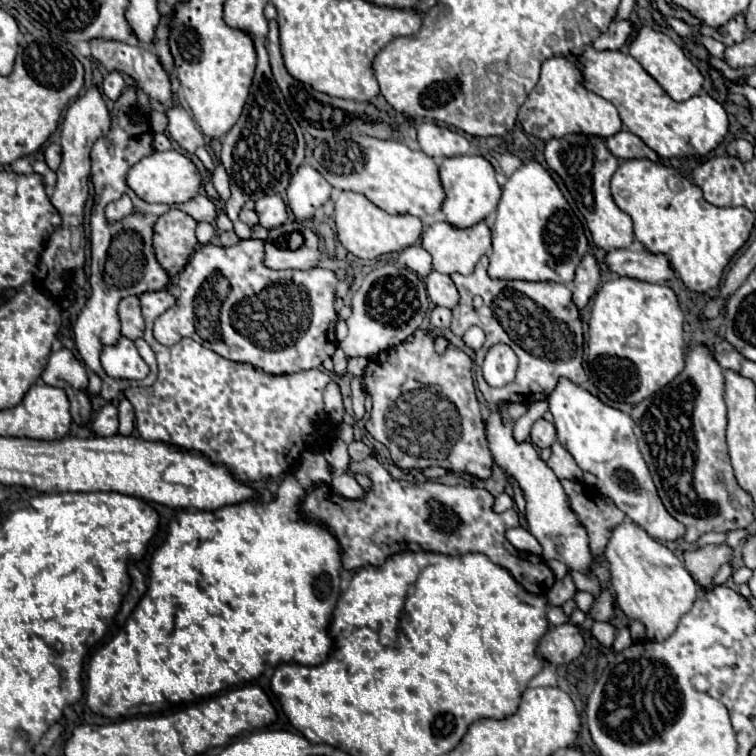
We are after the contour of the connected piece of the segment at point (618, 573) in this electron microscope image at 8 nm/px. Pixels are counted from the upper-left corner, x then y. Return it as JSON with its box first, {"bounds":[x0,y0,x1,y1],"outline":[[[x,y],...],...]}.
{"bounds":[604,520,696,638],"outline":[[[626,520],[612,528],[604,557],[609,563],[617,603],[624,606],[624,614],[630,620],[640,620],[648,630],[648,638],[668,638],[676,630],[680,616],[686,614],[696,600],[696,582],[678,556],[662,542],[648,536],[644,528]]]}

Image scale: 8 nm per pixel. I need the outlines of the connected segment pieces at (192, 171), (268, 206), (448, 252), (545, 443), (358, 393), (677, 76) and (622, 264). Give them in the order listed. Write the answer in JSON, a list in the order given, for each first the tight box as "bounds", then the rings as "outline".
[{"bounds":[128,150,202,204],"outline":[[[168,150],[168,152],[154,152],[142,158],[142,162],[136,162],[128,174],[128,186],[146,202],[180,204],[198,194],[198,190],[202,188],[202,176],[198,174],[196,164],[188,156],[176,150]]]},{"bounds":[255,196,288,228],"outline":[[[262,196],[255,202],[255,212],[260,216],[260,224],[264,228],[282,226],[288,220],[288,208],[286,202],[280,196]]]},{"bounds":[422,220,492,274],"outline":[[[480,220],[470,228],[454,228],[448,222],[436,222],[422,234],[422,246],[432,254],[434,270],[442,274],[454,274],[454,272],[470,274],[480,256],[484,256],[490,250],[490,244],[492,244],[492,230],[486,224],[486,220]]]},{"bounds":[530,418,556,448],"outline":[[[540,418],[540,420],[534,422],[530,436],[532,436],[532,442],[538,448],[548,448],[548,446],[552,446],[556,442],[556,428],[550,422]]]},{"bounds":[352,376,364,420],"outline":[[[354,376],[352,378],[352,404],[354,404],[354,416],[360,420],[364,416],[364,388],[362,388],[362,378]]]},{"bounds":[630,26,702,100],"outline":[[[640,26],[636,38],[630,42],[630,54],[642,64],[642,68],[676,100],[688,100],[692,96],[696,96],[702,88],[702,74],[698,72],[698,68],[686,58],[686,54],[682,52],[682,48],[666,34],[654,30],[652,26]]]},{"bounds":[606,248,676,282],"outline":[[[628,248],[610,250],[606,254],[606,264],[618,276],[630,276],[644,282],[668,282],[676,276],[670,266],[668,256],[650,254],[650,252],[632,252]]]}]

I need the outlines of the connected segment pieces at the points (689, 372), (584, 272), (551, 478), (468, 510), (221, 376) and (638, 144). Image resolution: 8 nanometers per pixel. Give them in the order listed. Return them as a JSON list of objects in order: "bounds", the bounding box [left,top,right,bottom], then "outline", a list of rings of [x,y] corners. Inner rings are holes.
[{"bounds":[630,344,754,544],"outline":[[[706,344],[694,346],[686,358],[686,368],[662,390],[638,402],[630,418],[634,420],[634,434],[638,448],[650,468],[658,496],[666,510],[686,526],[684,540],[694,544],[706,532],[726,532],[746,528],[754,518],[754,504],[746,490],[734,478],[728,446],[726,446],[726,404],[724,404],[724,376],[712,350]]]},{"bounds":[574,254,600,310],"outline":[[[586,254],[576,270],[576,276],[574,276],[574,304],[582,310],[592,294],[596,292],[598,284],[600,284],[600,266],[596,262],[596,256],[594,254]]]},{"bounds":[484,404,594,574],"outline":[[[506,404],[504,408],[492,408],[490,416],[484,420],[488,448],[494,456],[494,462],[518,482],[524,500],[526,500],[526,522],[532,536],[542,544],[544,560],[560,560],[572,570],[592,574],[594,556],[590,552],[586,528],[580,524],[578,514],[570,508],[570,500],[552,472],[552,468],[538,456],[538,450],[530,442],[516,442],[514,440],[514,422],[524,416],[528,410],[526,404]]]},{"bounds":[302,458,556,594],"outline":[[[366,458],[354,462],[354,470],[370,474],[374,488],[360,500],[348,500],[332,490],[332,486],[318,486],[302,502],[302,514],[310,520],[318,520],[328,526],[342,546],[342,564],[346,570],[362,566],[380,566],[390,554],[402,550],[428,550],[448,556],[464,556],[468,552],[482,552],[494,564],[506,568],[518,584],[522,584],[532,594],[546,594],[556,582],[552,570],[546,562],[528,552],[516,550],[506,540],[506,530],[520,526],[520,516],[516,510],[506,510],[496,514],[492,510],[494,496],[484,488],[468,486],[446,486],[440,482],[410,484],[404,480],[394,480],[376,458]],[[346,506],[350,538],[346,536]],[[432,516],[436,522],[432,522]]]},{"bounds":[124,290,332,482],"outline":[[[168,290],[146,292],[140,296],[142,302],[142,316],[146,320],[144,340],[152,346],[156,360],[158,360],[158,380],[154,386],[140,388],[132,386],[124,390],[124,396],[132,402],[136,414],[136,428],[144,440],[152,442],[168,442],[180,450],[196,450],[204,454],[212,464],[224,464],[230,474],[242,482],[260,482],[266,478],[278,478],[290,468],[290,458],[296,460],[302,452],[312,448],[324,448],[324,442],[332,430],[330,418],[324,410],[322,390],[330,382],[330,376],[322,370],[302,370],[296,374],[266,374],[256,370],[252,364],[232,362],[222,358],[220,354],[204,348],[202,344],[194,342],[192,338],[184,338],[174,346],[162,346],[152,336],[154,320],[176,304],[176,298]]]},{"bounds":[606,130,662,162],"outline":[[[620,130],[616,132],[614,136],[606,138],[606,144],[608,144],[608,150],[616,156],[616,158],[650,158],[654,162],[662,162],[662,158],[644,144],[644,140],[640,140],[636,134],[628,132],[628,130]]]}]

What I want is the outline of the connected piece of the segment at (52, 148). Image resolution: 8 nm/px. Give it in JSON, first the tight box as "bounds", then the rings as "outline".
{"bounds":[44,144,62,170],"outline":[[[50,144],[46,150],[44,150],[44,156],[46,156],[46,164],[56,170],[62,162],[62,150],[60,150],[60,144]]]}

